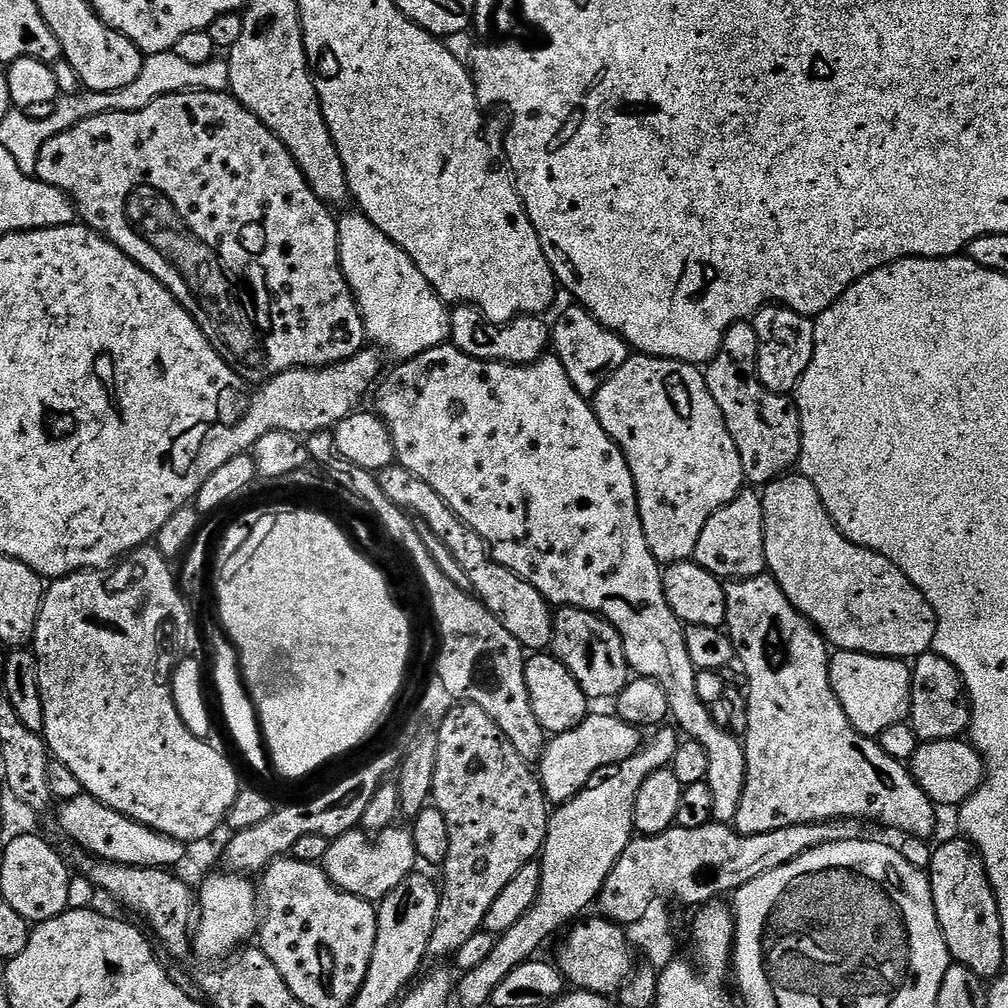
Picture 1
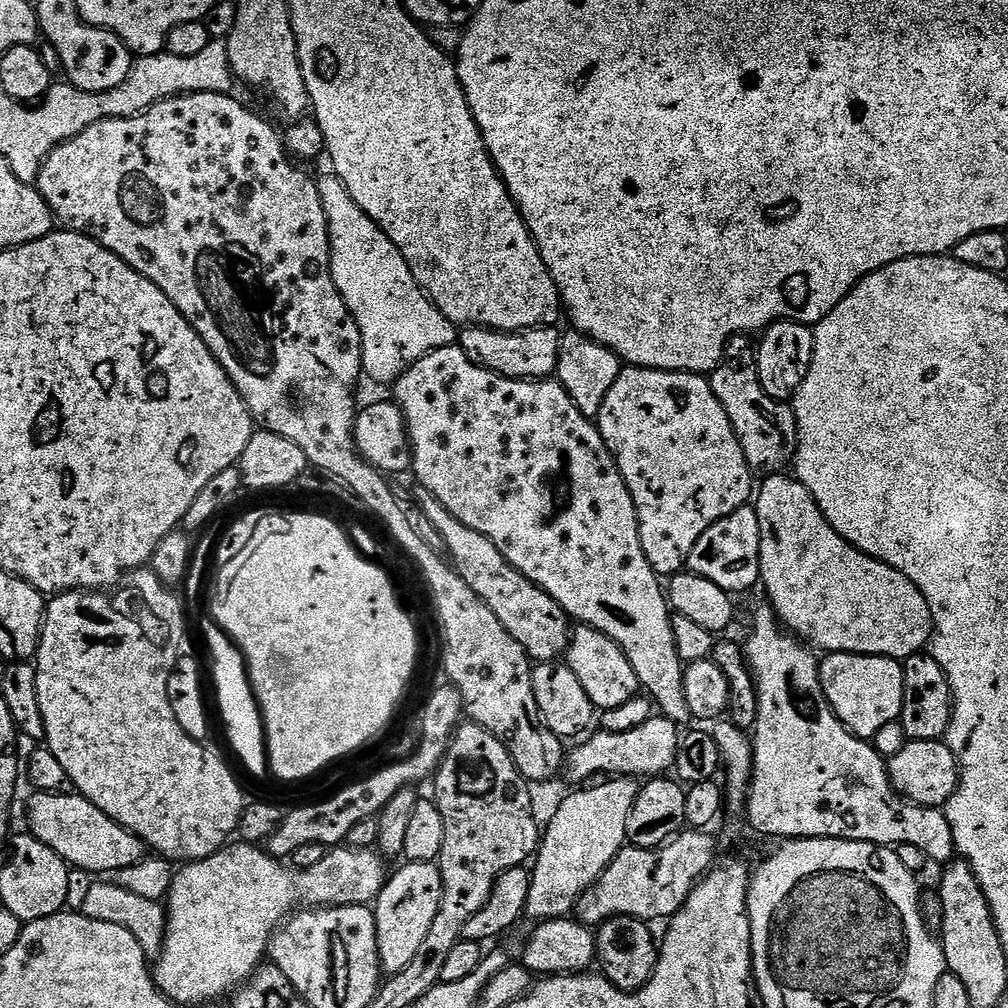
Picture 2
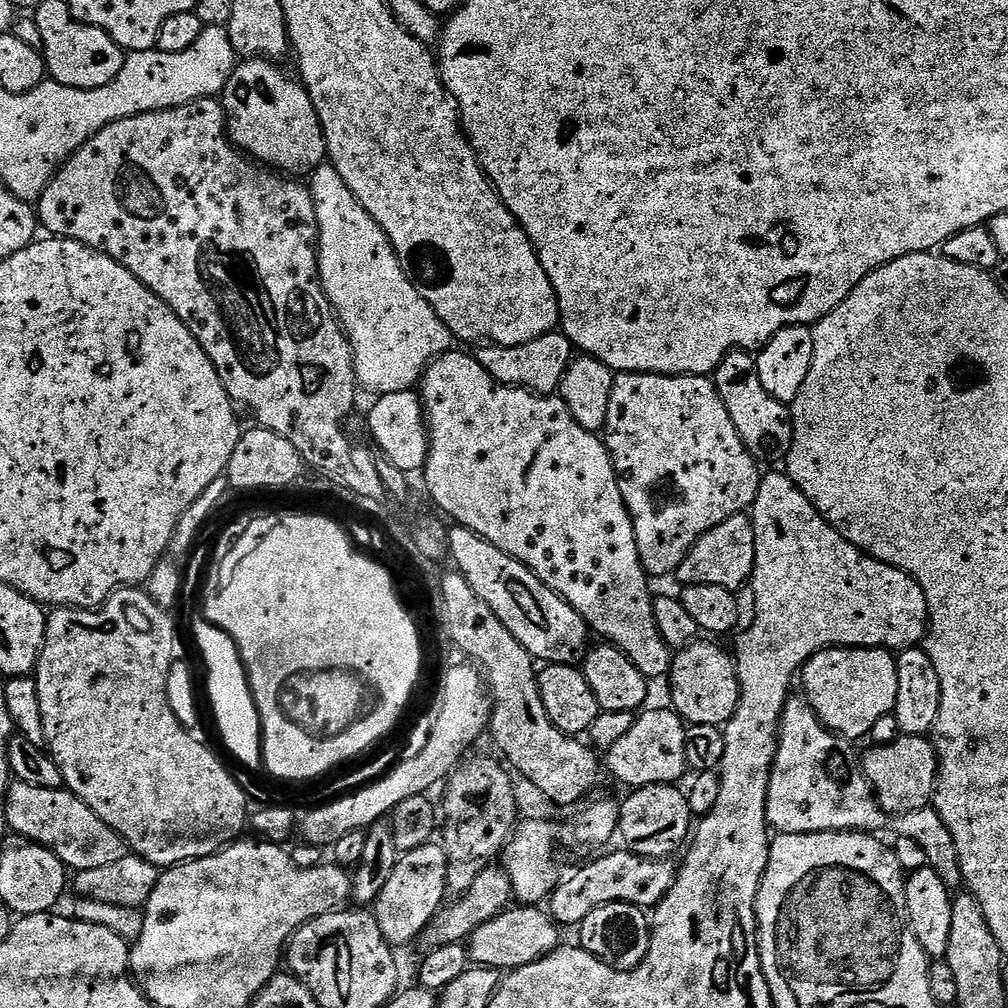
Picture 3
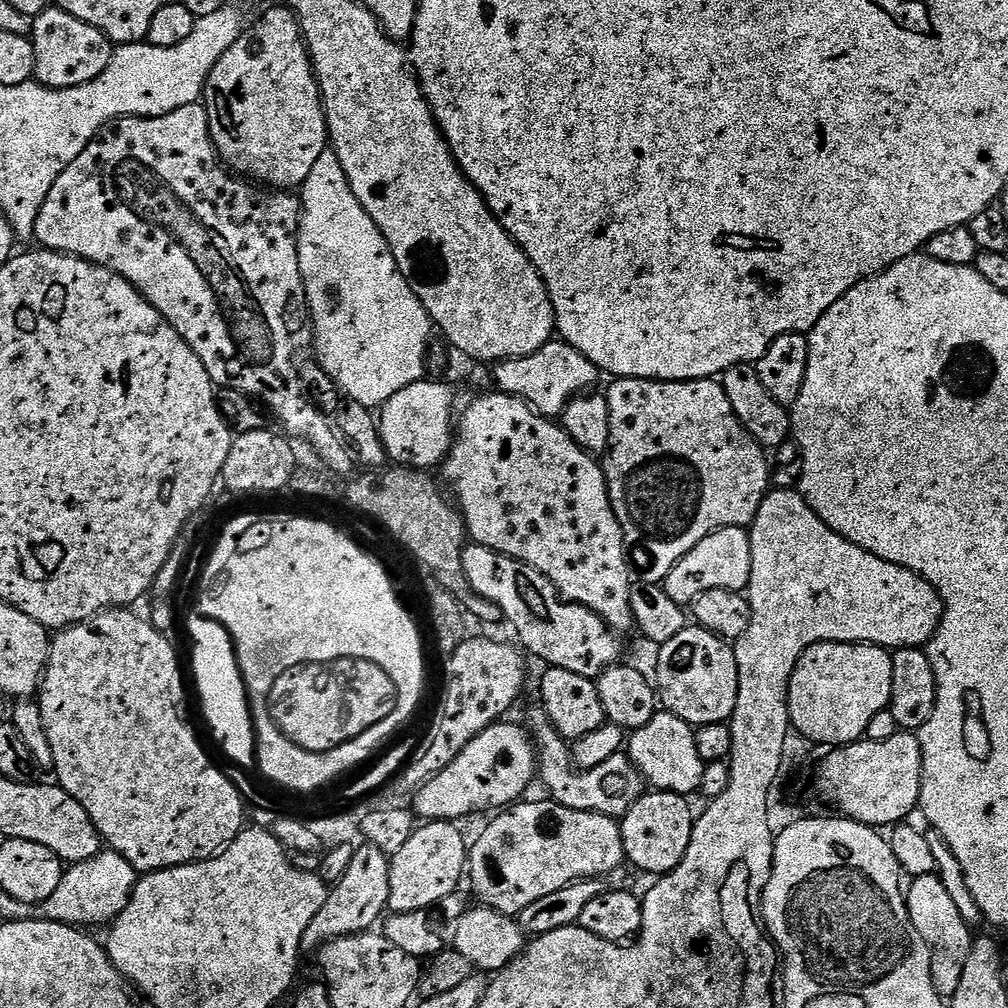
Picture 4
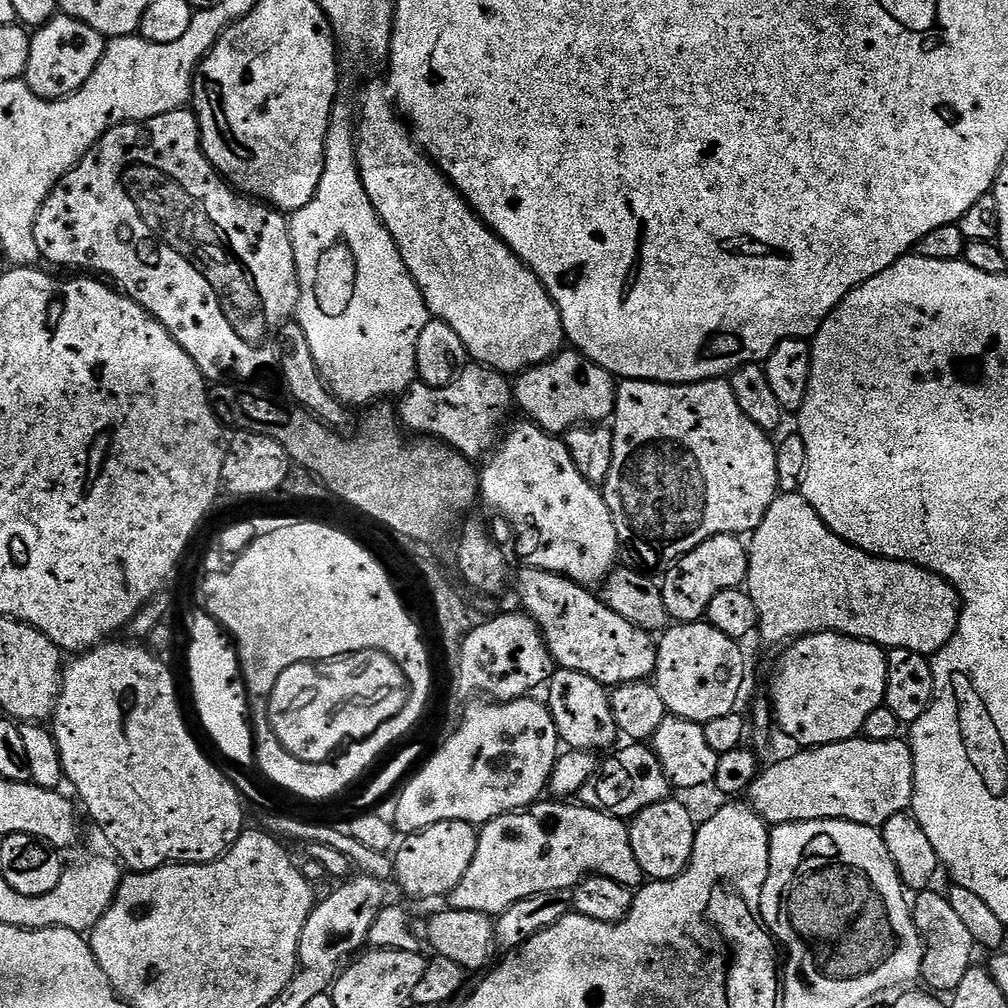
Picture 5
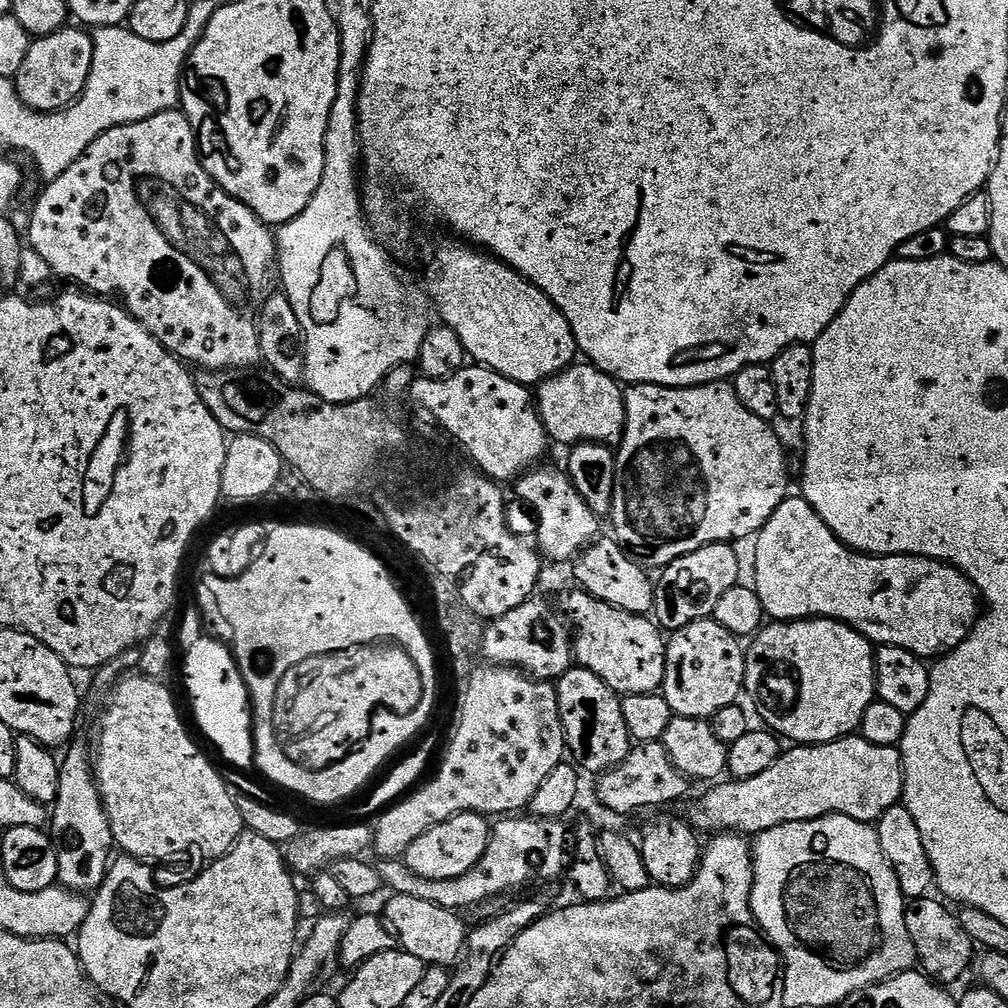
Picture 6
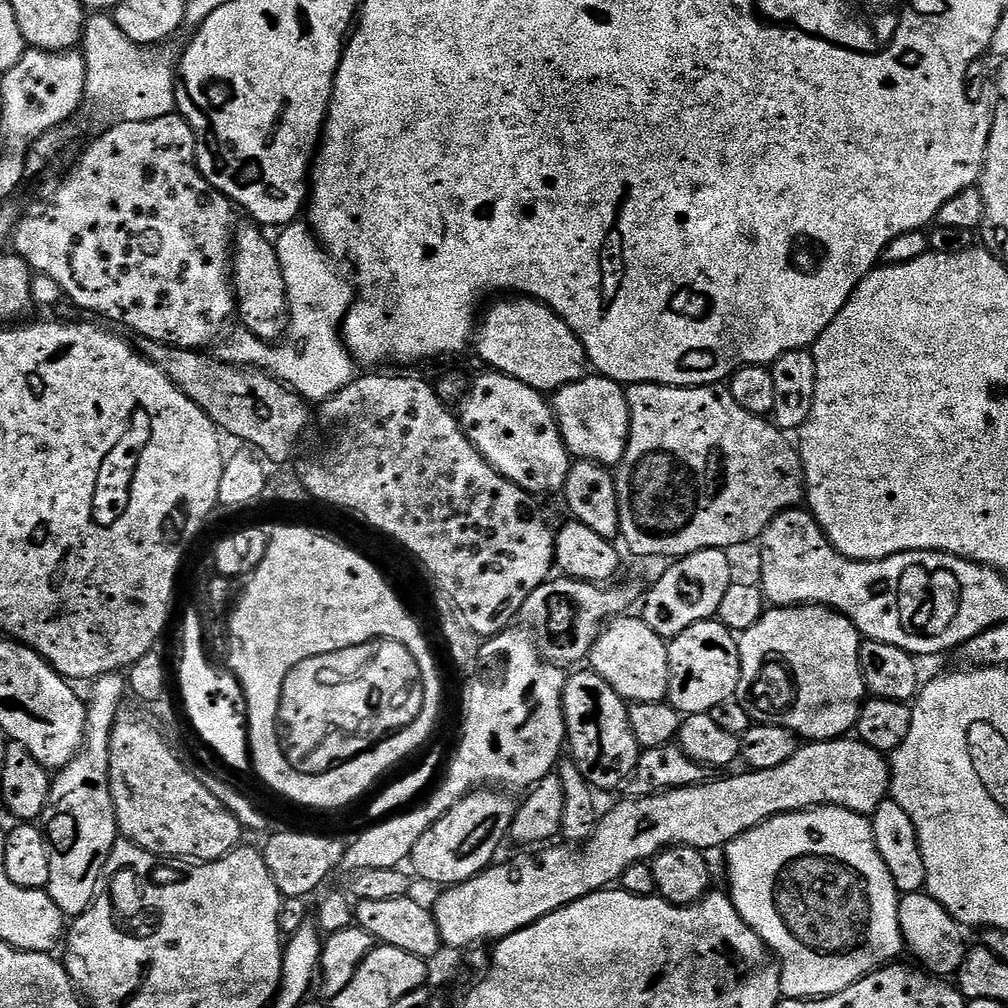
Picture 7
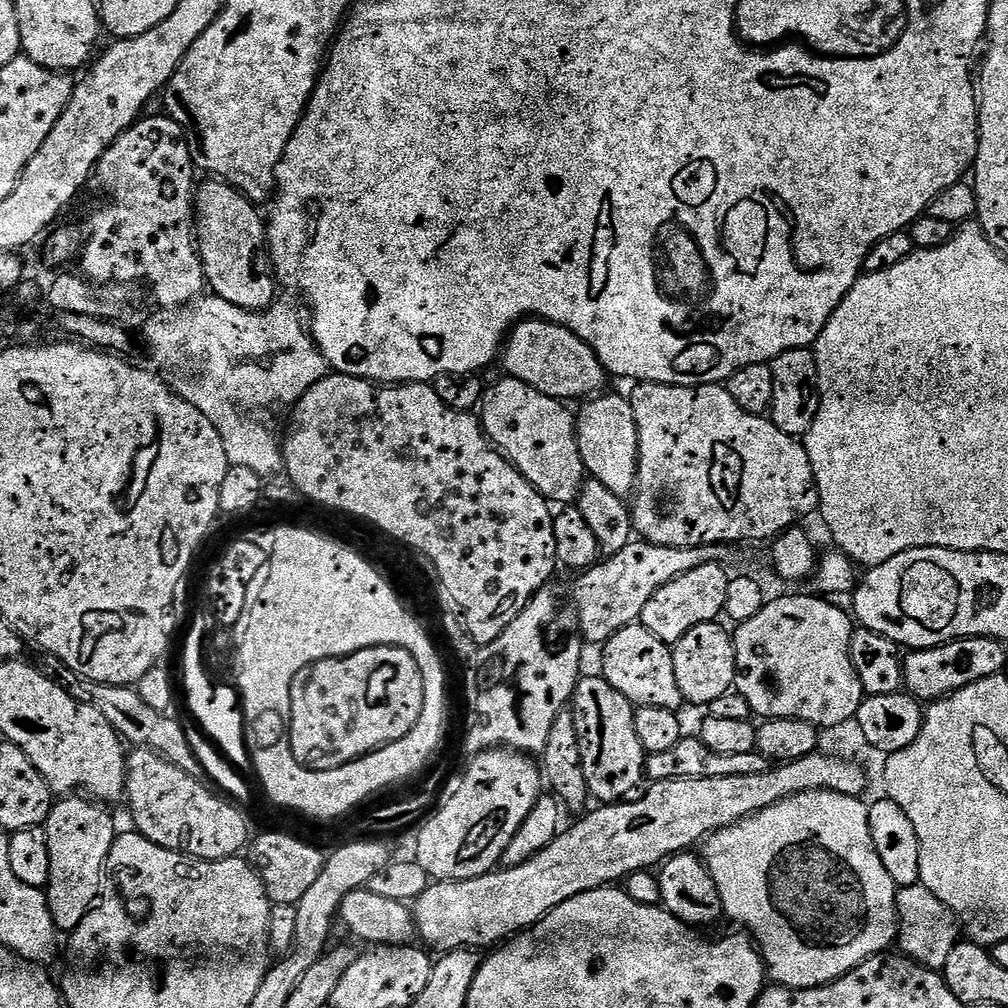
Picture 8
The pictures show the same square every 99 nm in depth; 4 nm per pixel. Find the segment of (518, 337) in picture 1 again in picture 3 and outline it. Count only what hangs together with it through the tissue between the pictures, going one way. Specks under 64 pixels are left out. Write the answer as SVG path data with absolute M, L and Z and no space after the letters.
M563 331L548 332L542 338L534 338L534 342L526 342L522 346L503 348L497 344L485 343L477 347L474 355L476 361L497 380L510 388L526 388L541 396L551 396L559 389L562 378L574 359L574 349Z

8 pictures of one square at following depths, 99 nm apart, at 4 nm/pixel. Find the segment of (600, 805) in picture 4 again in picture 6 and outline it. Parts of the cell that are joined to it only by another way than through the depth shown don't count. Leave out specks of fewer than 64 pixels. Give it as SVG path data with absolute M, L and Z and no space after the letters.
M660 742L636 744L618 767L603 773L599 780L596 796L601 806L620 816L628 816L639 808L660 808L663 804L676 804L690 787L688 777L676 769L670 754Z

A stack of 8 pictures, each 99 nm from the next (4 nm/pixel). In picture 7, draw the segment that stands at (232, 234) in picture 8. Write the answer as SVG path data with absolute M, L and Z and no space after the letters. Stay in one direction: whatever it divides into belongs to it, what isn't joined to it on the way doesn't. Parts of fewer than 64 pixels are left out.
M247 222L235 229L234 247L230 253L230 279L234 285L238 320L260 340L276 342L289 331L286 278L282 274L275 243L264 237L265 229Z

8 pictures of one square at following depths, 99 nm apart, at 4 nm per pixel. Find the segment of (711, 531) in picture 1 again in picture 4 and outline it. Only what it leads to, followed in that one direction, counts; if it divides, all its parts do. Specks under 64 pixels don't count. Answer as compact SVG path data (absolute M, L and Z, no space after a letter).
M719 528L717 532L710 533L690 554L686 554L670 570L670 574L664 579L663 588L674 602L681 606L691 606L698 598L698 594L706 594L706 590L730 590L731 592L744 592L750 582L750 570L752 569L752 551L750 542L752 537L748 528Z

